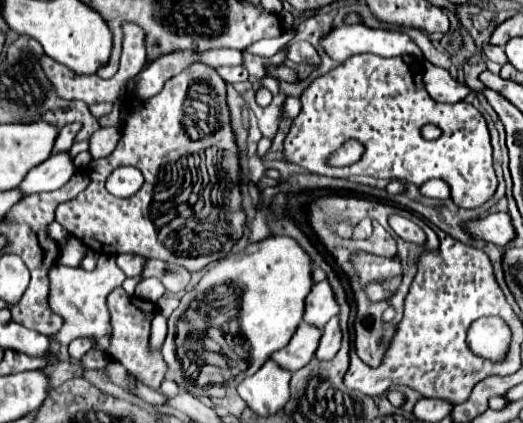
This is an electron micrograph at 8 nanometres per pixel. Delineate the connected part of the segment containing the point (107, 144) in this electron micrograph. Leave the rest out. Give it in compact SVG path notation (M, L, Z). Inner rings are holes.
M97 129L97 131L91 135L91 147L89 147L93 159L109 155L109 153L115 149L115 145L117 145L119 135L121 135L119 131L99 131L99 129Z

